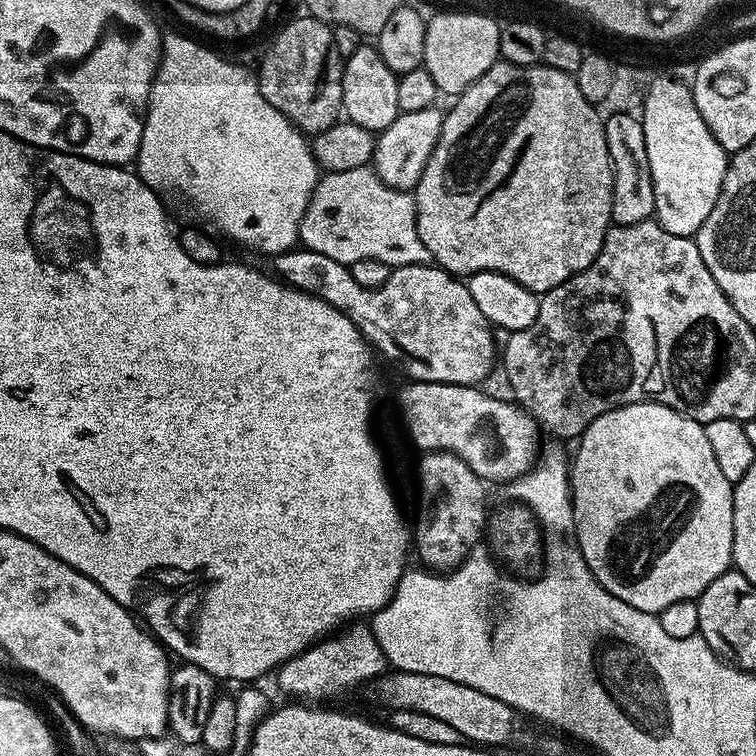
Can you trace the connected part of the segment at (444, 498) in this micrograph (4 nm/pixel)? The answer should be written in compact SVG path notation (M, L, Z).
M425 452L416 464L416 524L414 520L414 552L420 555L419 563L425 569L436 574L447 574L457 568L461 561L477 545L476 538L481 537L482 525L485 523L484 488L481 480L466 462L449 452Z

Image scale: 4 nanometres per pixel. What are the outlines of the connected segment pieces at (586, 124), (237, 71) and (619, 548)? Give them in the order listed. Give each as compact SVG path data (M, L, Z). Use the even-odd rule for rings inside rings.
M497 62L451 103L452 109L444 112L442 130L426 162L426 170L422 170L422 178L414 189L418 236L426 250L430 250L432 260L457 278L467 278L476 272L506 274L506 278L514 278L514 282L537 294L554 290L554 286L562 286L566 278L586 270L586 266L598 258L598 250L602 250L602 242L612 224L612 159L606 146L604 120L596 113L597 105L587 101L579 90L575 75L554 70L543 62L530 66Z
M165 35L160 49L160 67L156 69L156 80L152 84L152 89L148 95L148 112L144 116L144 129L142 130L142 142L134 161L134 171L140 177L140 181L157 194L168 192L181 192L206 219L212 224L217 224L226 235L232 240L237 240L240 244L245 244L248 248L253 248L256 252L261 252L264 256L275 258L281 252L291 252L297 247L300 238L300 223L306 214L306 206L320 182L322 169L316 163L309 137L300 129L287 120L287 118L268 109L268 104L260 101L258 95L258 85L254 83L254 75L249 69L236 68L230 62L221 64L214 62L213 57L207 57L204 48L196 48L191 44L192 36Z
M645 402L627 404L625 408L615 408L602 414L585 430L575 445L576 457L570 460L570 487L572 490L572 527L574 543L580 549L580 556L586 566L594 574L594 578L614 598L622 598L622 602L630 602L634 610L659 614L666 606L674 606L674 602L696 600L723 572L733 567L732 543L734 542L734 506L732 505L733 484L726 482L722 469L714 459L710 441L706 438L704 425L699 424L680 412L670 410L661 404Z

